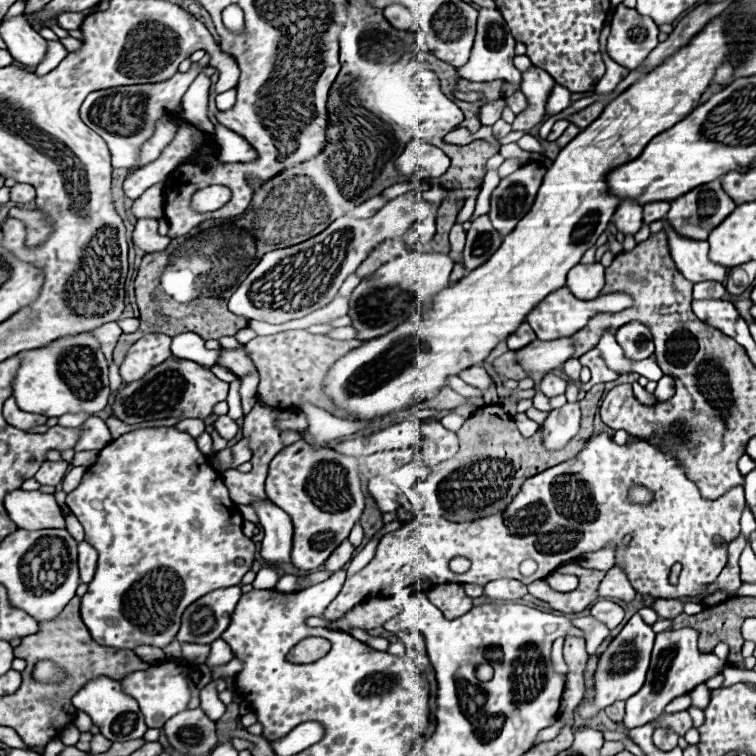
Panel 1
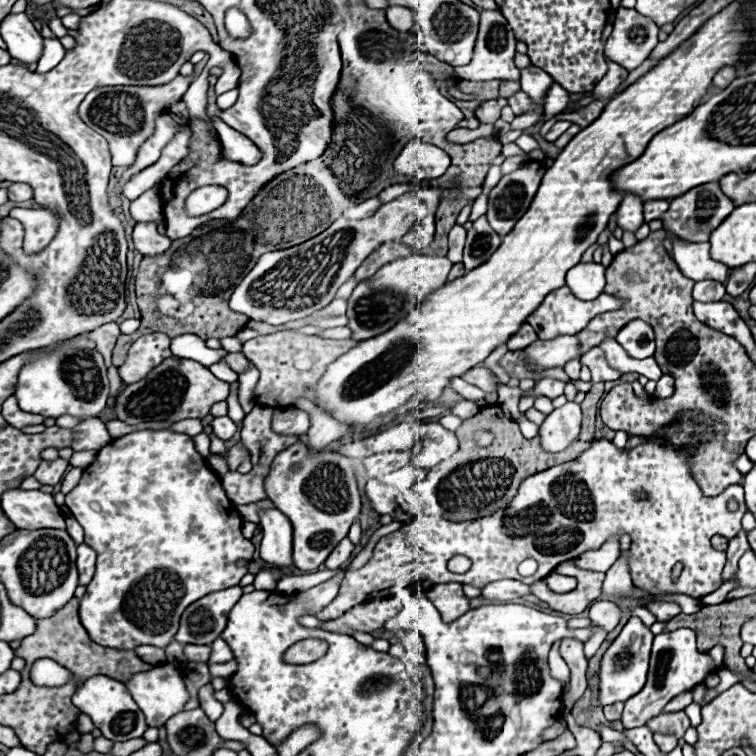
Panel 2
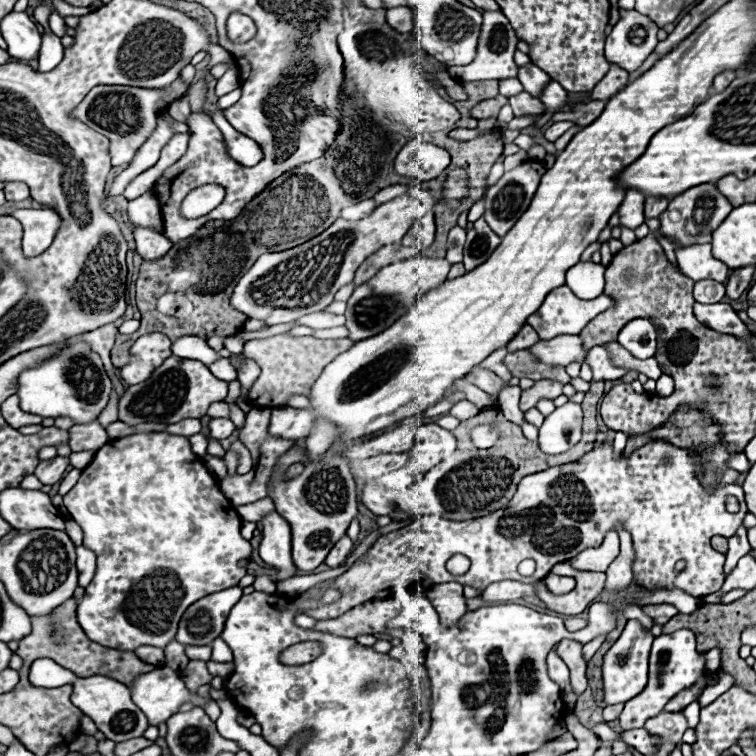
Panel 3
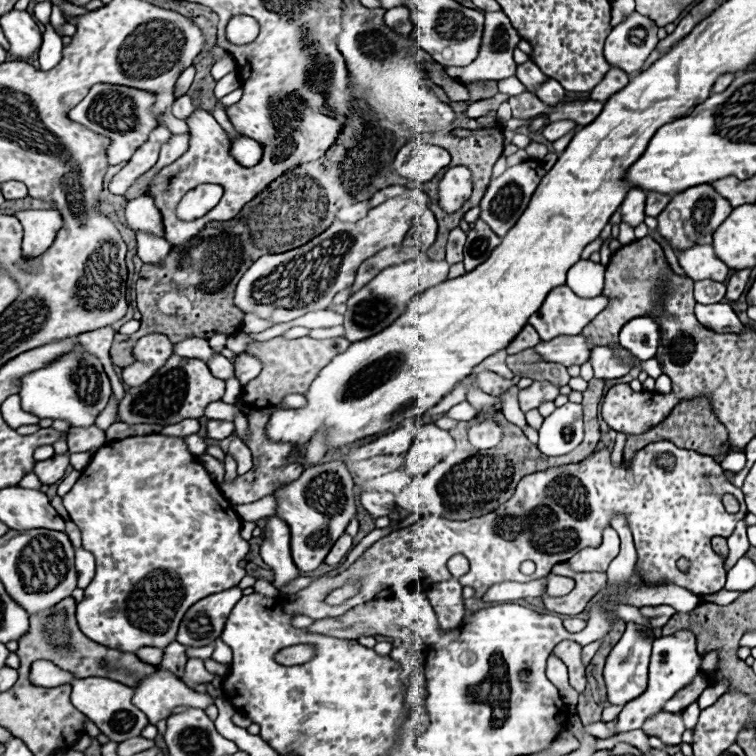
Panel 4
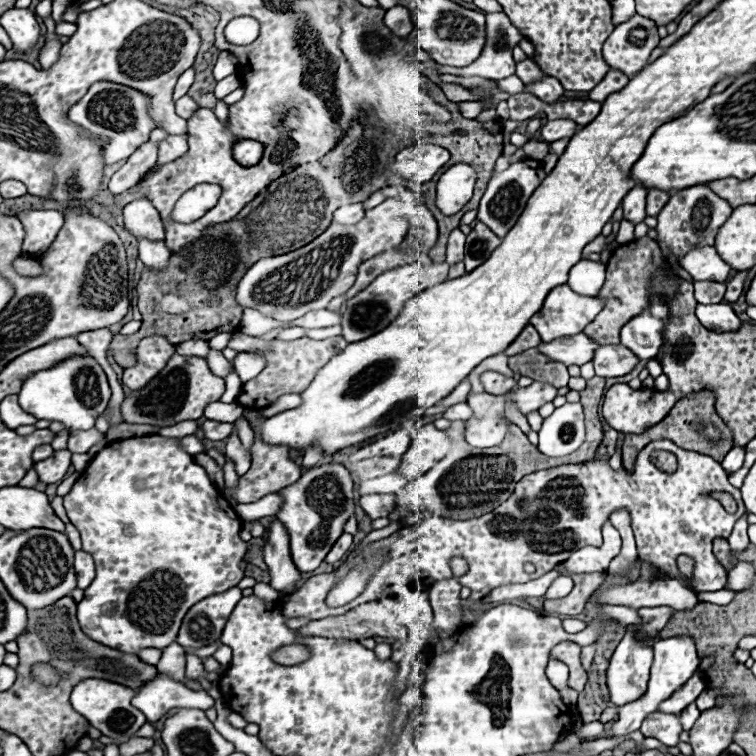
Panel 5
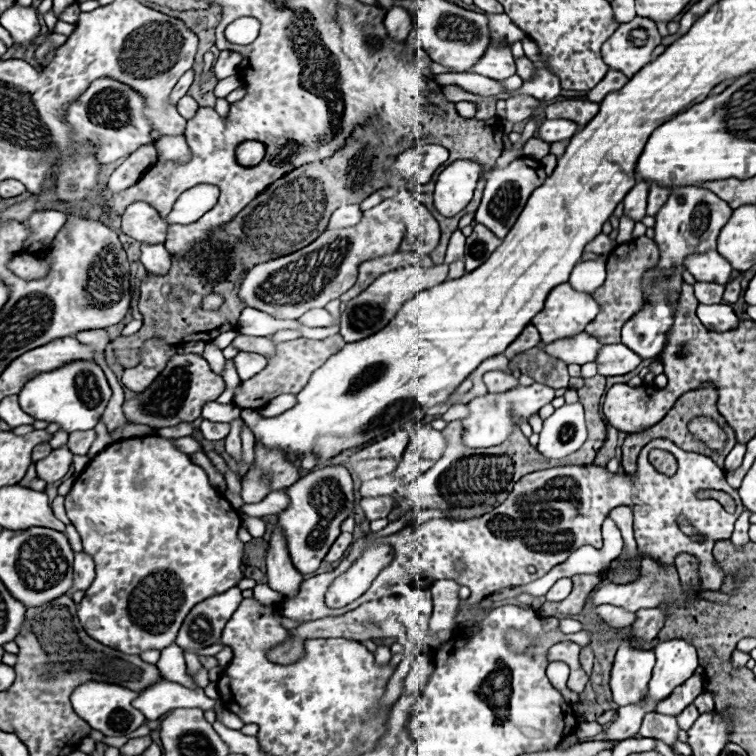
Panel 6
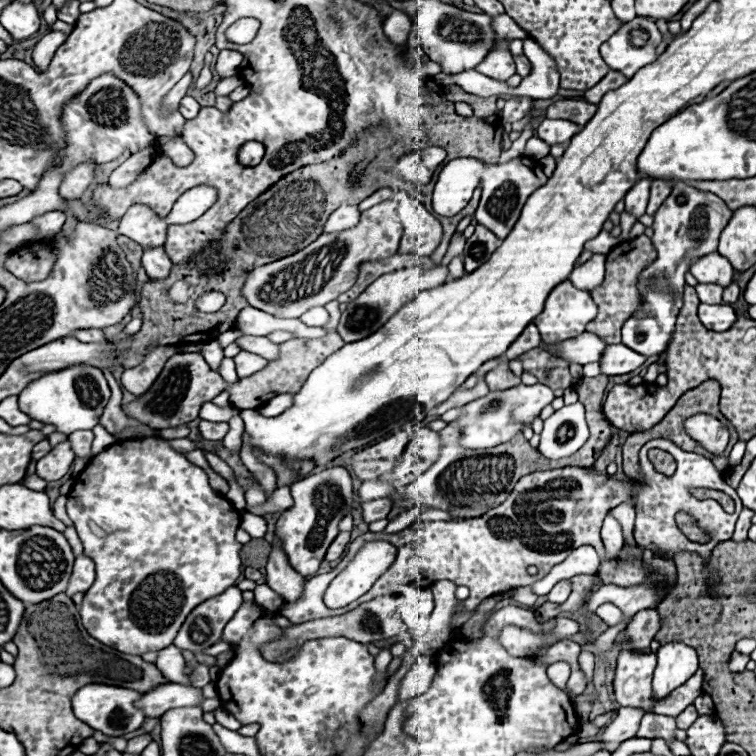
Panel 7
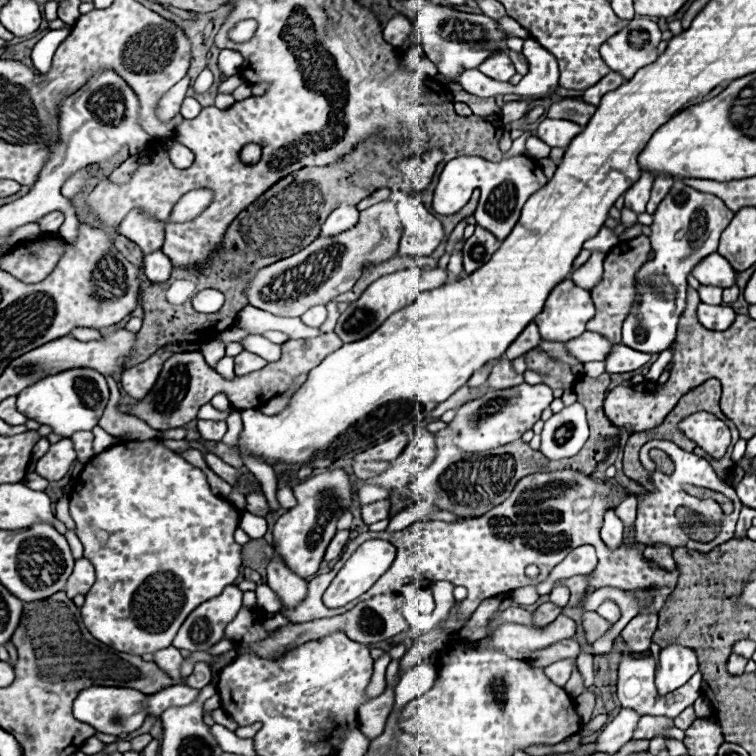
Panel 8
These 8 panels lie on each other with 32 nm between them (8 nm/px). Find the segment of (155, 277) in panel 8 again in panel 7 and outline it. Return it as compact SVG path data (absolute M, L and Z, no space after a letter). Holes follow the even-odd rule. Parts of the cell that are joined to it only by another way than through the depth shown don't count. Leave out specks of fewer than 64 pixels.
M150 248L150 250L144 250L144 256L142 256L142 266L148 274L150 280L164 280L166 274L170 274L170 268L172 268L172 260L168 258L168 254L164 252L164 248Z

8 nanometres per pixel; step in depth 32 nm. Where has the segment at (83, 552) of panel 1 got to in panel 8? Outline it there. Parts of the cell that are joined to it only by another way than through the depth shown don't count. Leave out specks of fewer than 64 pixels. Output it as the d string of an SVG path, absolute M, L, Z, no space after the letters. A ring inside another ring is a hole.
M86 558L76 560L74 572L66 580L66 594L70 598L78 594L86 594L92 588L92 584L94 584L94 566Z

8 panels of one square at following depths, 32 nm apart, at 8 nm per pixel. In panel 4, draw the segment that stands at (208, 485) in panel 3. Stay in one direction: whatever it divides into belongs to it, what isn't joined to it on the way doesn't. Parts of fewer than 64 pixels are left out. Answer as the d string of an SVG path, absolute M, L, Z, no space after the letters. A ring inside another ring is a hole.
M148 434L148 436L130 436L130 438L124 438L124 440L114 440L106 446L102 446L94 454L92 462L84 468L82 476L72 486L72 490L64 496L64 508L68 510L70 520L82 532L82 548L86 548L88 552L94 552L94 558L96 558L96 576L90 582L90 586L84 590L84 600L78 602L78 624L90 640L94 640L102 646L110 646L110 648L116 648L116 650L122 650L122 652L136 652L138 648L144 648L144 646L166 648L170 642L176 640L180 620L186 614L186 610L190 608L190 604L196 604L198 600L202 600L210 594L234 588L246 576L240 562L246 558L250 546L248 546L246 540L240 538L242 520L234 512L234 506L222 496L218 486L212 482L212 478L208 476L204 466L198 464L196 456L192 456L186 450L186 444L184 444L182 438Z

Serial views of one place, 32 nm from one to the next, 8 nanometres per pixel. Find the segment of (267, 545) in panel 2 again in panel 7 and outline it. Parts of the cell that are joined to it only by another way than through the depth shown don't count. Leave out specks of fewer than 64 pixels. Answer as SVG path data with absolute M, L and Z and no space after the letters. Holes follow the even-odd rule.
M274 538L272 542L272 552L268 558L268 574L266 574L266 584L278 592L284 600L284 604L292 604L294 600L298 600L298 596L302 596L304 592L304 578L294 572L286 560L286 556L282 556L282 548L280 542Z

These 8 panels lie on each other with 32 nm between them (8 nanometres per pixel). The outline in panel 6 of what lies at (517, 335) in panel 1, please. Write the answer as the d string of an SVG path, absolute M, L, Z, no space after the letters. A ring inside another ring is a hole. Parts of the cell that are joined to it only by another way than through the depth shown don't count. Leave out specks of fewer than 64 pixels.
M528 324L524 328L524 332L506 348L504 356L506 358L514 358L514 356L518 356L518 354L522 354L522 352L526 352L530 348L536 348L536 346L540 346L540 334L532 324Z

